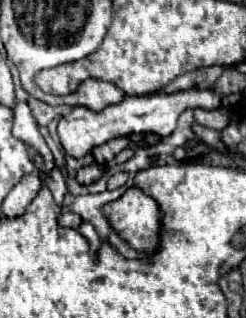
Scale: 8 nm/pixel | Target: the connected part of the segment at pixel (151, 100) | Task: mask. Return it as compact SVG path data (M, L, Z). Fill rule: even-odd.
M185 89L177 93L153 93L143 97L125 97L117 105L105 107L101 113L93 113L83 107L73 107L73 111L65 117L61 117L61 123L57 127L61 143L65 151L73 157L85 157L93 147L103 145L105 141L113 137L125 137L131 133L157 133L161 137L167 137L173 133L175 123L179 115L185 109L217 109L221 107L223 93L217 93L213 89Z

